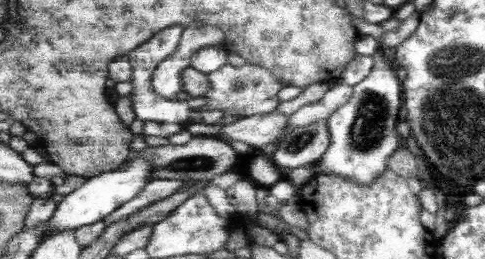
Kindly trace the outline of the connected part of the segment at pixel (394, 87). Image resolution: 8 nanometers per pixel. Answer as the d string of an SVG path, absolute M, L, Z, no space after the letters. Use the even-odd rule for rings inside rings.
M376 52L376 64L370 76L353 87L352 96L338 105L329 116L328 125L333 136L333 144L319 161L320 173L340 173L367 183L374 175L385 169L385 160L400 146L400 136L396 131L398 114L402 106L402 83L394 70Z

